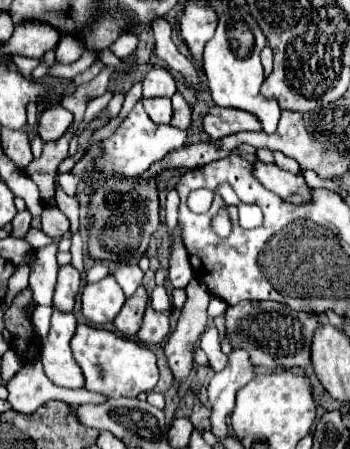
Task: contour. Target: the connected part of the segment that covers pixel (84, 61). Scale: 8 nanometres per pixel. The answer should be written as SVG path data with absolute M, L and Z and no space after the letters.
M86 49L83 55L74 63L55 63L48 71L48 75L60 79L73 79L86 71L98 59L97 52Z

